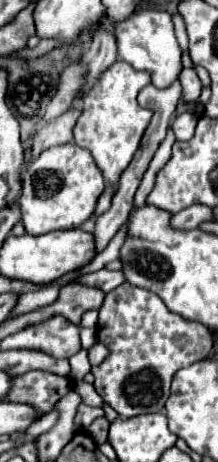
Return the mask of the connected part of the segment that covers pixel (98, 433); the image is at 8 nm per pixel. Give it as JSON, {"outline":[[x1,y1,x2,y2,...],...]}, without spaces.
{"outline":[[97,418,97,420,93,420,93,424,89,426,89,434,95,438,97,444,107,442,107,430,109,430,109,420,107,420,107,418]]}

